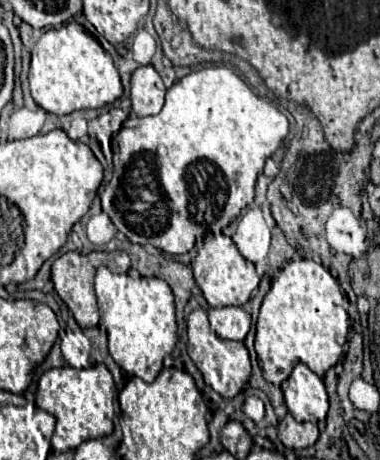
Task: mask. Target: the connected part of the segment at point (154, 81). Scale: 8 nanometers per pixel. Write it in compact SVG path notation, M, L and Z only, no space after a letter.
M137 67L131 75L131 103L133 111L139 117L147 115L157 115L163 107L163 97L165 97L165 85L159 73L151 67Z

